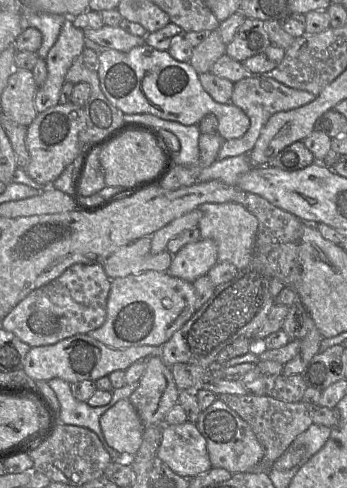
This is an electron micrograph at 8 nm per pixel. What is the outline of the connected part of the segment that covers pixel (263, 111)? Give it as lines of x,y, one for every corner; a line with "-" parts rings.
243,78
234,83
230,102
248,116
250,126
242,137
225,140
218,152
217,159
248,154
254,147
261,129
274,113
299,108
315,98
316,96
310,92
288,87
272,78

